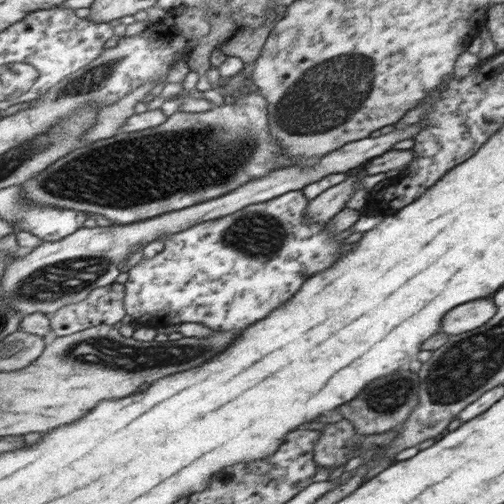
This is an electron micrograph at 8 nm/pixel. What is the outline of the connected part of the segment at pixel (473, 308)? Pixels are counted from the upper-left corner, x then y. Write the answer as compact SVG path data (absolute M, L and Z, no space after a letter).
M490 297L461 303L445 312L438 332L445 332L451 336L469 332L469 330L484 325L495 314L495 309Z

